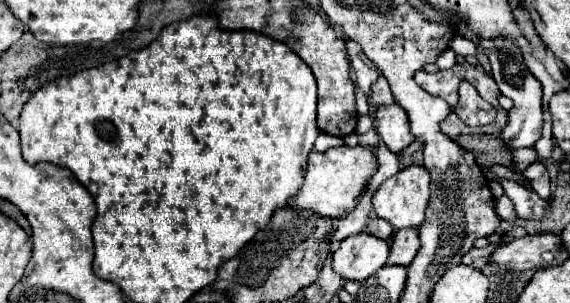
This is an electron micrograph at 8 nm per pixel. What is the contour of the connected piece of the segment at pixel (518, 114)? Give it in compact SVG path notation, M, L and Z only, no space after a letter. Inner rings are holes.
M465 24L459 26L459 34L463 34L465 38L473 40L475 44L479 44L483 48L483 52L489 56L489 62L491 62L491 68L493 68L493 80L497 82L501 94L505 94L513 100L513 108L509 110L507 126L501 132L503 144L507 144L507 148L511 148L511 150L533 146L541 138L541 130L543 130L541 84L525 68L523 58L521 58L521 50L515 44L507 42L507 40L475 40L475 34L471 34L465 28Z

